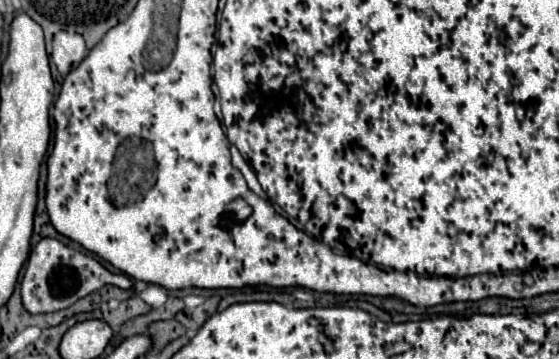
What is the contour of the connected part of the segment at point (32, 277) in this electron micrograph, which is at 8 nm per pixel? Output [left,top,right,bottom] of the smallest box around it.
[20,238,132,314]

